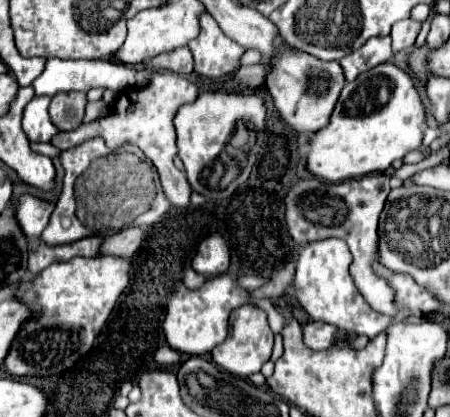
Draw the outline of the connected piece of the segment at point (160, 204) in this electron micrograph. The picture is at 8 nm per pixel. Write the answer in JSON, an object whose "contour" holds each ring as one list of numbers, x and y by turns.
{"contour":[[159,189,159,191,157,191,157,197,155,197,155,201,153,201,153,205,151,205,151,209,149,209,147,213,139,215,139,217,135,219,135,225,153,225,153,223,157,223,157,219,161,219,161,217,169,211,169,207,171,207,169,199,165,197,163,189]]}

